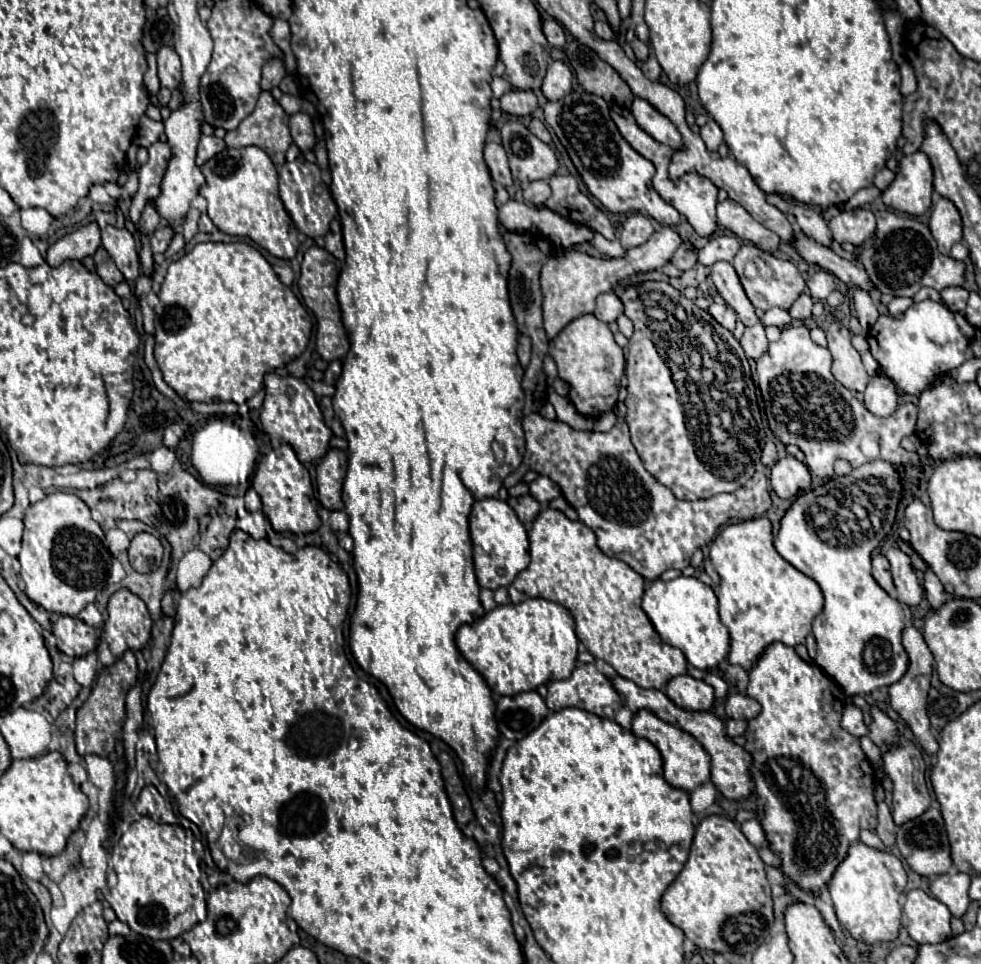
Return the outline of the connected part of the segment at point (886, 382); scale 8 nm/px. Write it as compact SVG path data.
M883 373L875 375L865 389L863 405L877 417L889 417L897 409L897 393L893 381Z

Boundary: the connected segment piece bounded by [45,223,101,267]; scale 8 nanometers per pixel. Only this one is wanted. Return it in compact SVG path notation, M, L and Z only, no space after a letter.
M89 223L63 239L59 239L55 245L49 247L47 251L47 265L59 267L67 259L77 259L83 261L85 257L93 257L95 251L101 247L101 237L99 237L99 227L95 223Z

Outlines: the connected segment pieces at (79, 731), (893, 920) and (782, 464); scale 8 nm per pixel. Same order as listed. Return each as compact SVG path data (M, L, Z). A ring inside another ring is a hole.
M127 651L115 665L105 667L99 675L97 685L93 687L89 699L77 711L77 729L75 729L75 743L79 755L103 755L109 757L115 751L117 739L121 739L121 723L125 719L125 697L131 685L137 681L137 659L131 651Z
M859 841L849 845L847 857L837 865L829 891L839 923L857 939L865 943L891 941L902 926L901 891L907 885L907 873L901 861L889 851L867 847Z
M787 455L779 459L771 469L771 487L779 495L779 499L795 499L801 491L807 491L811 487L811 475L809 469L797 461L795 457Z

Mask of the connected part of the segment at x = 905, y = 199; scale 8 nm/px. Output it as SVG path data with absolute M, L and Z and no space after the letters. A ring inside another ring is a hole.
M923 151L905 155L901 169L887 191L883 203L897 211L921 217L931 207L933 195L933 167Z

